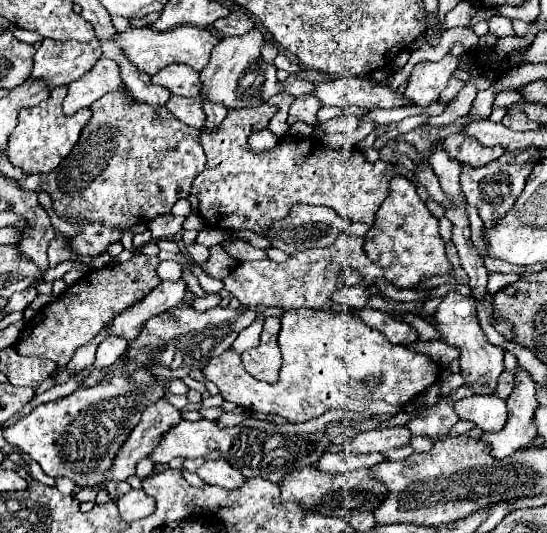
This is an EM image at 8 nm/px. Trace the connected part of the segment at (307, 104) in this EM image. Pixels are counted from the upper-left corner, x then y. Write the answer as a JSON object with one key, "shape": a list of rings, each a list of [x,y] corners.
{"shape":[[[304,94],[304,96],[298,96],[298,98],[292,100],[288,114],[294,116],[294,118],[298,118],[300,122],[306,122],[306,124],[316,126],[316,124],[318,124],[316,112],[318,112],[320,108],[322,108],[320,100],[316,100],[316,98],[310,96],[310,94]]]}

